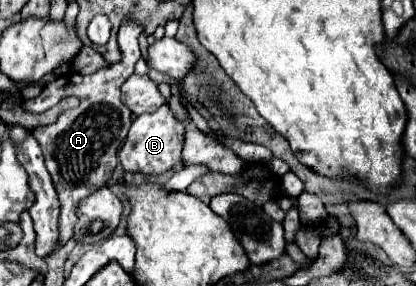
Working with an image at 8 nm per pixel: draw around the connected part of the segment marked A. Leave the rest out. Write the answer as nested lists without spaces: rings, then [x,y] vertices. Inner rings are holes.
[[[125,18],[119,26],[119,46],[123,60],[117,64],[111,64],[107,70],[99,70],[89,76],[81,76],[77,72],[63,74],[49,82],[43,92],[27,100],[23,106],[29,112],[45,112],[65,96],[77,94],[81,104],[73,110],[65,110],[57,122],[49,126],[41,126],[33,130],[33,136],[39,140],[41,150],[45,152],[45,164],[55,180],[55,188],[61,200],[61,216],[59,216],[59,232],[61,242],[57,244],[57,250],[73,236],[73,226],[77,222],[77,208],[83,198],[93,194],[99,186],[93,182],[109,182],[111,174],[115,170],[115,150],[125,140],[129,126],[131,126],[131,110],[121,102],[121,88],[123,82],[135,72],[135,62],[141,58],[139,52],[139,34],[143,32],[143,24]]]

